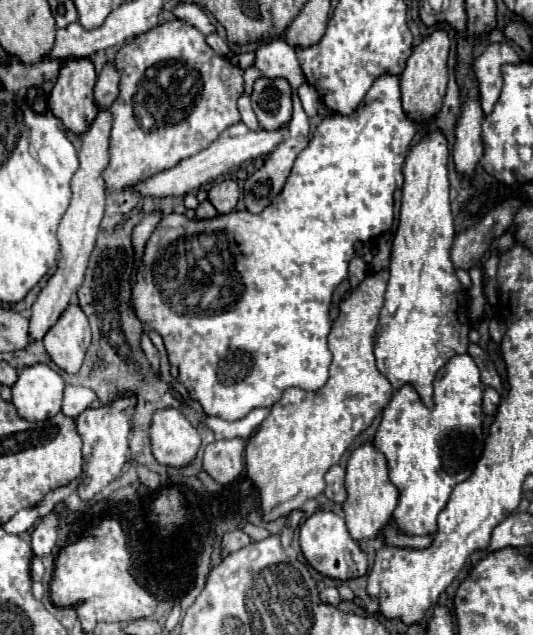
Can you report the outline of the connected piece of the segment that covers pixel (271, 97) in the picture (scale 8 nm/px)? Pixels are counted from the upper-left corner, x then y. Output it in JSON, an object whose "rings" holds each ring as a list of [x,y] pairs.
{"rings":[[[258,77],[250,97],[262,129],[272,131],[288,125],[292,117],[292,87],[286,79]]]}

